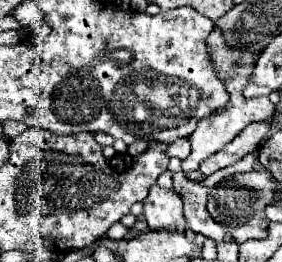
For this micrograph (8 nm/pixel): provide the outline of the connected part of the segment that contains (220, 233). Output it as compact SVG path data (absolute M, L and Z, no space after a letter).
M182 171L173 173L172 178L173 189L181 190L177 193L183 201L183 213L184 217L186 217L186 223L190 225L190 229L196 231L196 233L202 233L204 237L210 237L212 241L232 241L230 233L226 233L222 229L222 225L218 225L210 217L210 213L206 211L208 189L192 187L192 183L186 179Z

